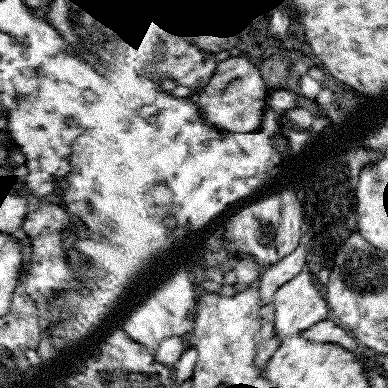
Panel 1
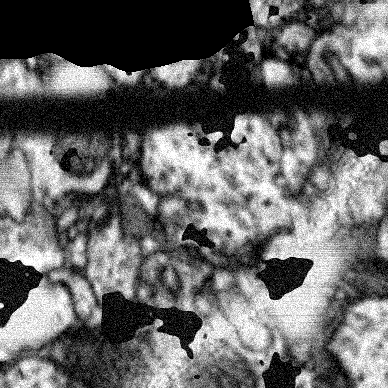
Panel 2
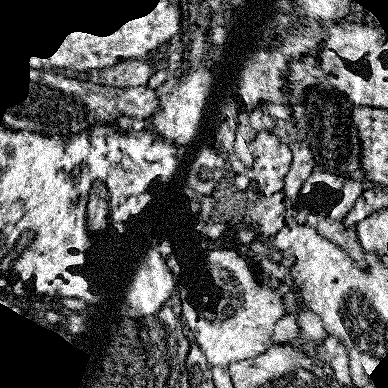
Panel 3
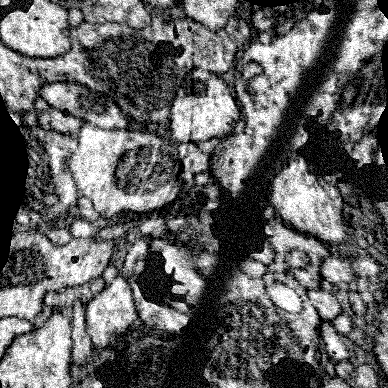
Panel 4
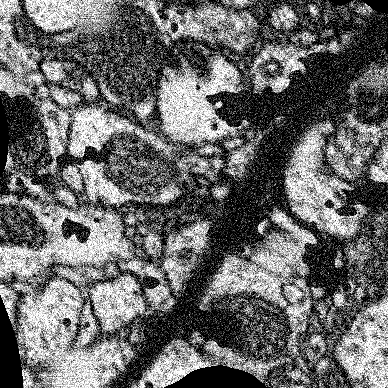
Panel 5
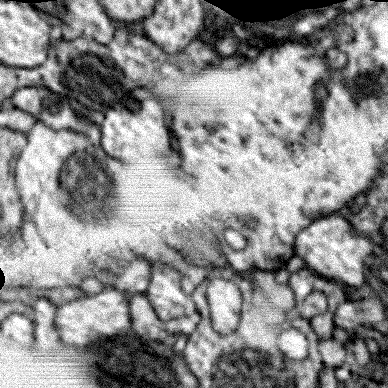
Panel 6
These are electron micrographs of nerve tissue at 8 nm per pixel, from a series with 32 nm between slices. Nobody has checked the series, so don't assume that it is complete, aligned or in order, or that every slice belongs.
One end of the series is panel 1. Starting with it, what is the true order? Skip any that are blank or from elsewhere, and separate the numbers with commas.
1, 5, 2, 3, 4, 6

